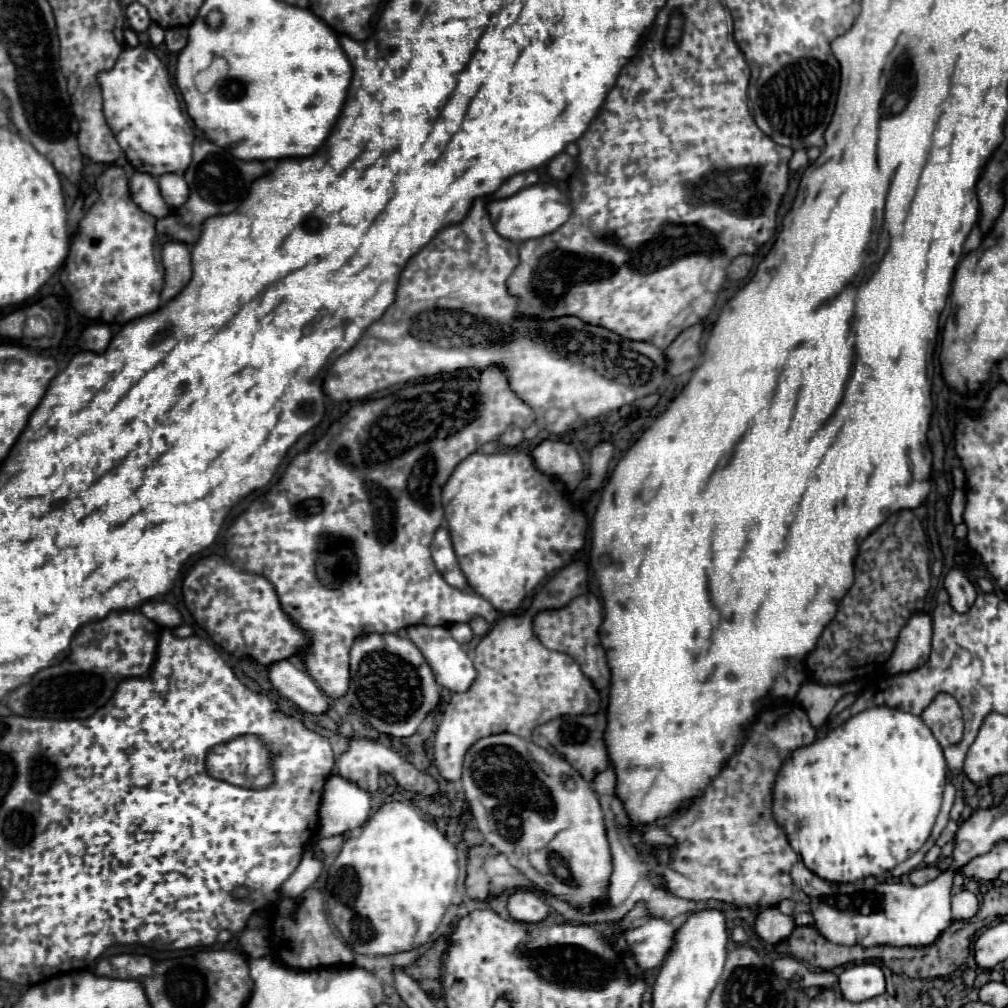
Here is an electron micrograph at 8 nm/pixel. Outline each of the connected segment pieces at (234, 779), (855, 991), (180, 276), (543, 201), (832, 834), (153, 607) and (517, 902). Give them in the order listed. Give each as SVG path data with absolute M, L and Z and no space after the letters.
M252 734L246 736L236 736L224 744L218 744L208 750L206 754L206 772L212 778L224 780L234 786L242 788L252 788L252 790L262 790L268 788L274 782L274 770L272 770L272 752L266 748L266 744Z
M860 964L840 974L840 990L846 1000L862 1002L886 992L884 972L876 964Z
M168 242L162 248L162 264L164 264L164 288L162 288L162 300L172 300L184 284L188 284L192 276L190 268L190 250L186 244L180 242Z
M542 184L524 188L516 192L516 196L488 202L488 214L492 216L496 232L500 232L500 236L512 242L524 242L554 232L556 228L560 228L560 224L568 220L570 212L572 208L568 204L568 196L560 192L556 186L542 186Z
M878 706L878 708L870 708L870 710L856 714L844 726L830 730L822 740L816 740L814 744L796 750L782 764L776 784L774 784L774 812L776 812L778 824L788 832L788 840L790 840L792 848L796 848L800 858L804 860L806 868L810 868L812 872L816 872L820 878L824 878L828 882L856 882L856 880L862 880L868 876L880 876L880 874L892 870L896 864L904 862L916 850L920 850L924 846L924 842L930 838L932 826L934 826L936 816L942 806L942 792L946 786L946 776L948 776L946 760L944 760L940 744L936 742L936 738L930 732L930 728L918 716L912 716L912 714L906 714L900 710L890 710L886 706Z
M144 602L140 606L140 612L150 618L154 624L158 624L160 628L176 628L182 624L182 616L180 612L170 606L168 602Z
M516 890L508 898L510 918L524 924L538 924L548 916L548 904L534 892Z

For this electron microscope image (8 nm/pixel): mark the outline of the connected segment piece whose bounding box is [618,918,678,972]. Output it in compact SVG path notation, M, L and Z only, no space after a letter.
M650 918L640 928L626 930L618 942L620 948L628 948L640 966L640 970L658 968L674 944L676 926L668 920Z

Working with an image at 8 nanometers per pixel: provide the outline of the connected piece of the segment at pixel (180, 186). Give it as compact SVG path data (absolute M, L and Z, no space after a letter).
M164 174L158 178L160 194L170 208L180 208L188 200L188 184L180 174Z

